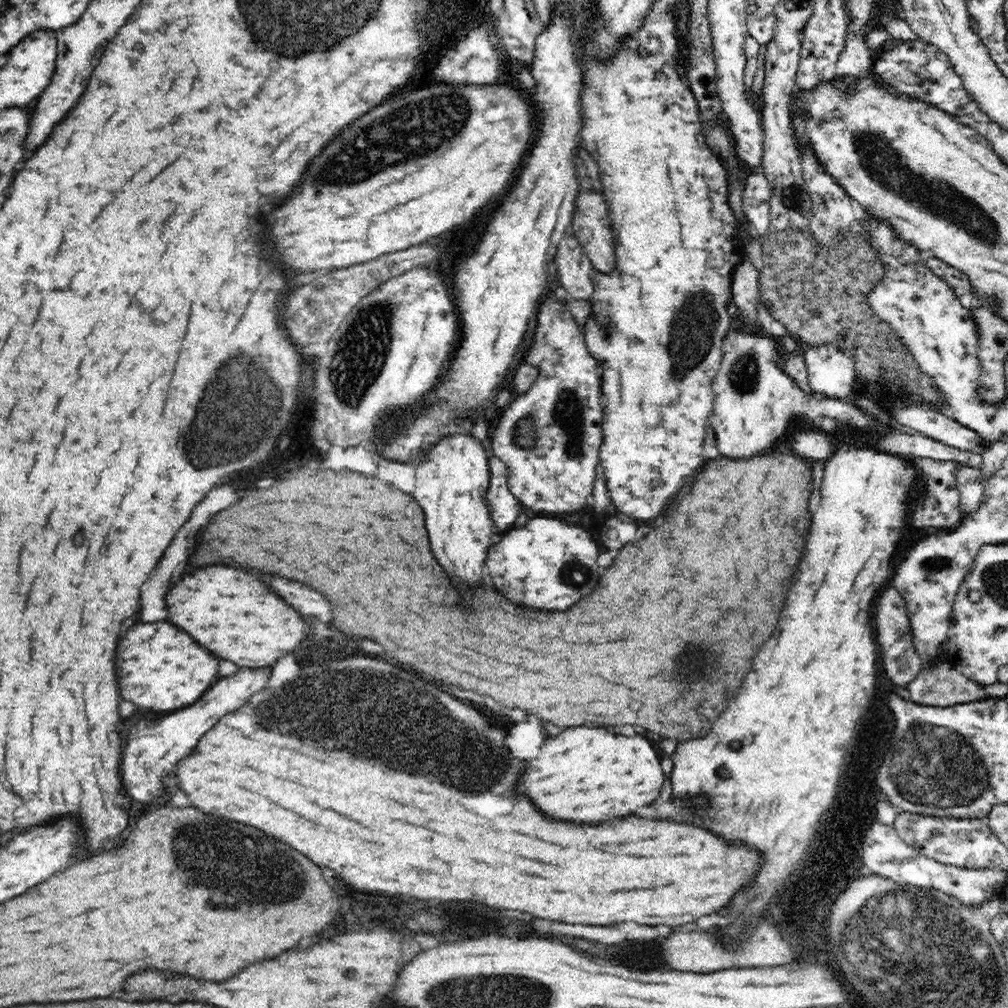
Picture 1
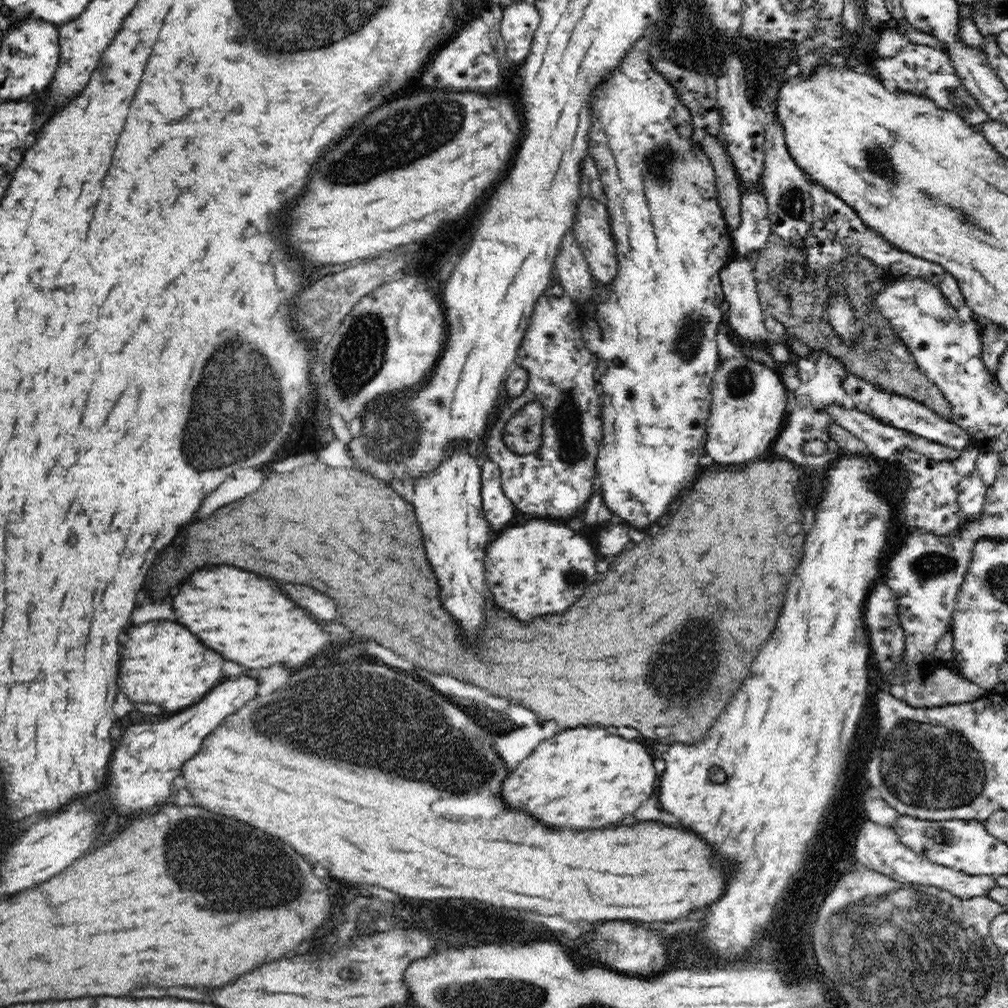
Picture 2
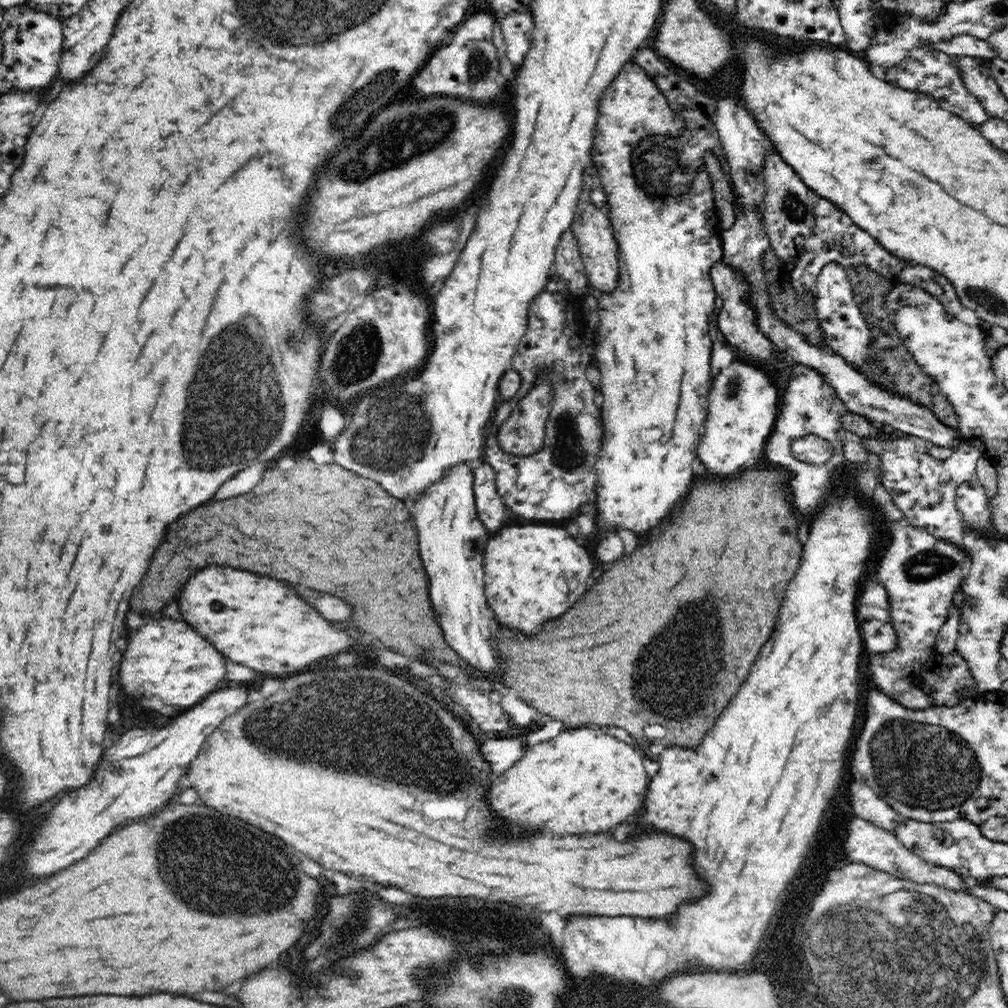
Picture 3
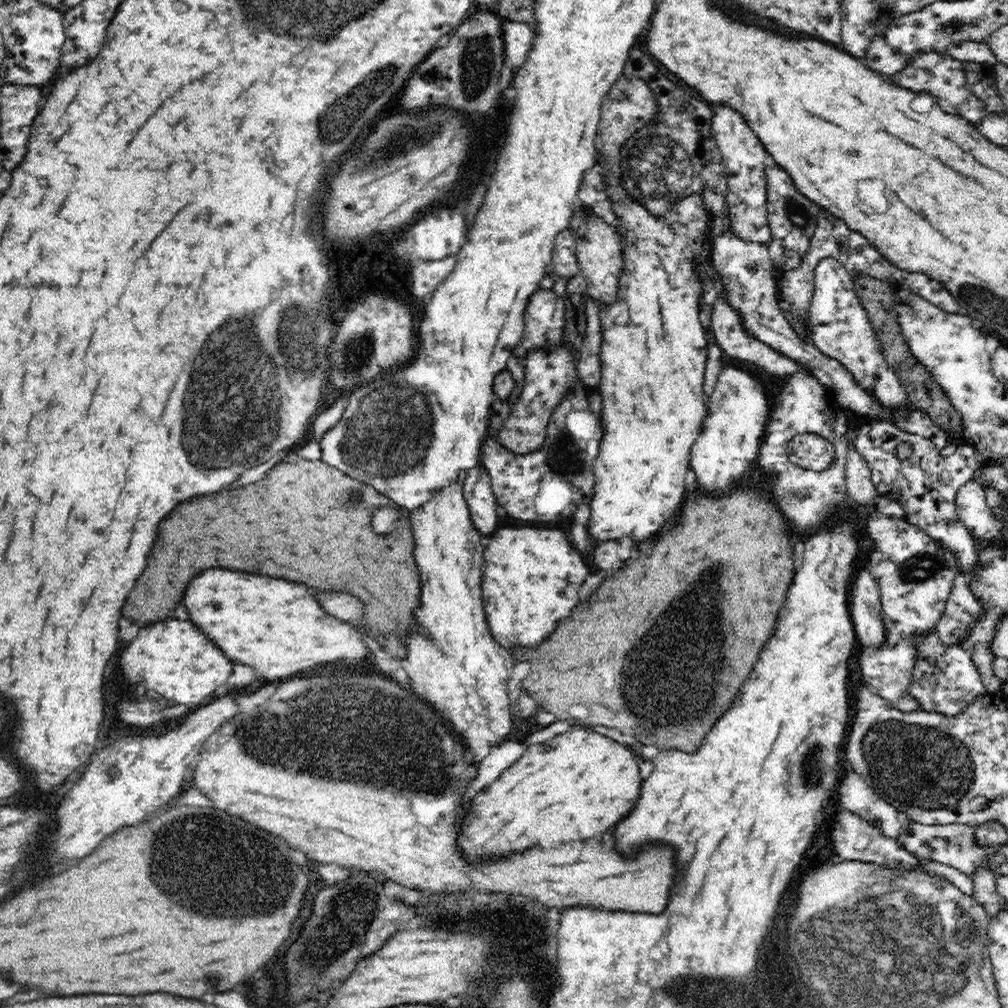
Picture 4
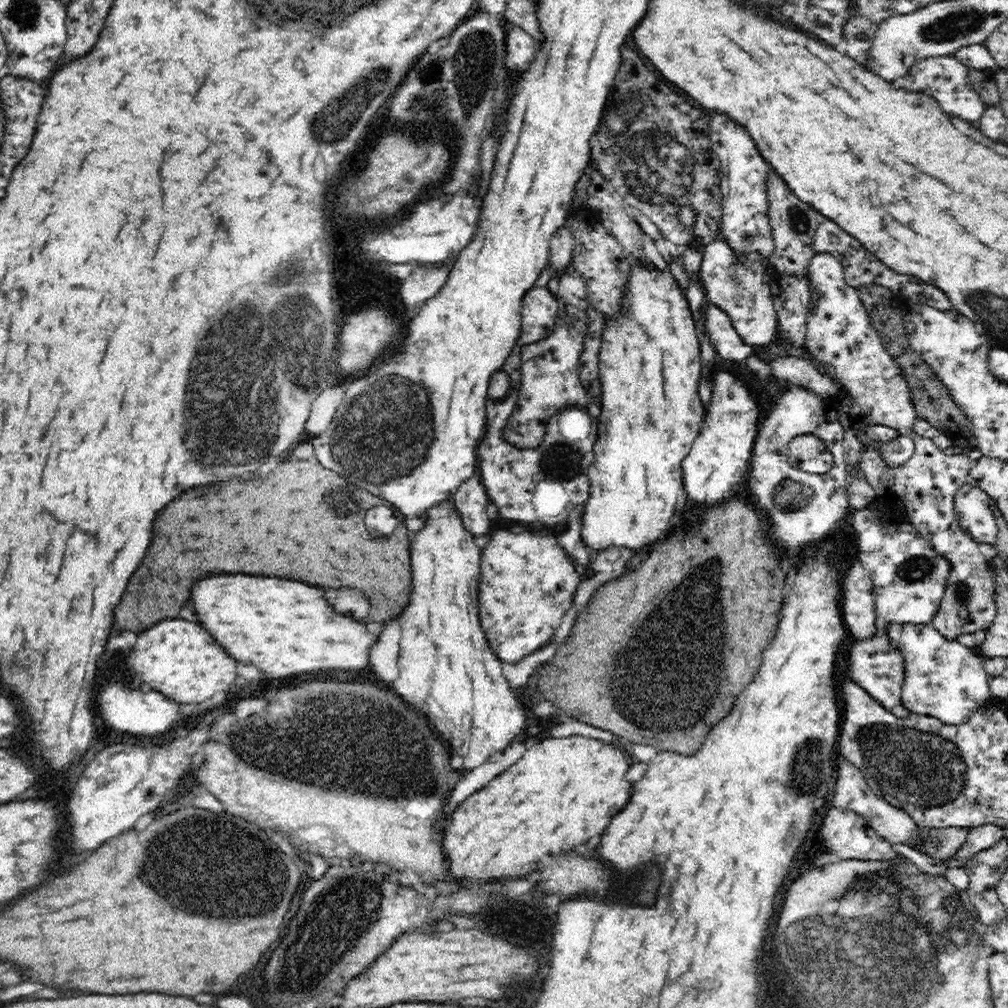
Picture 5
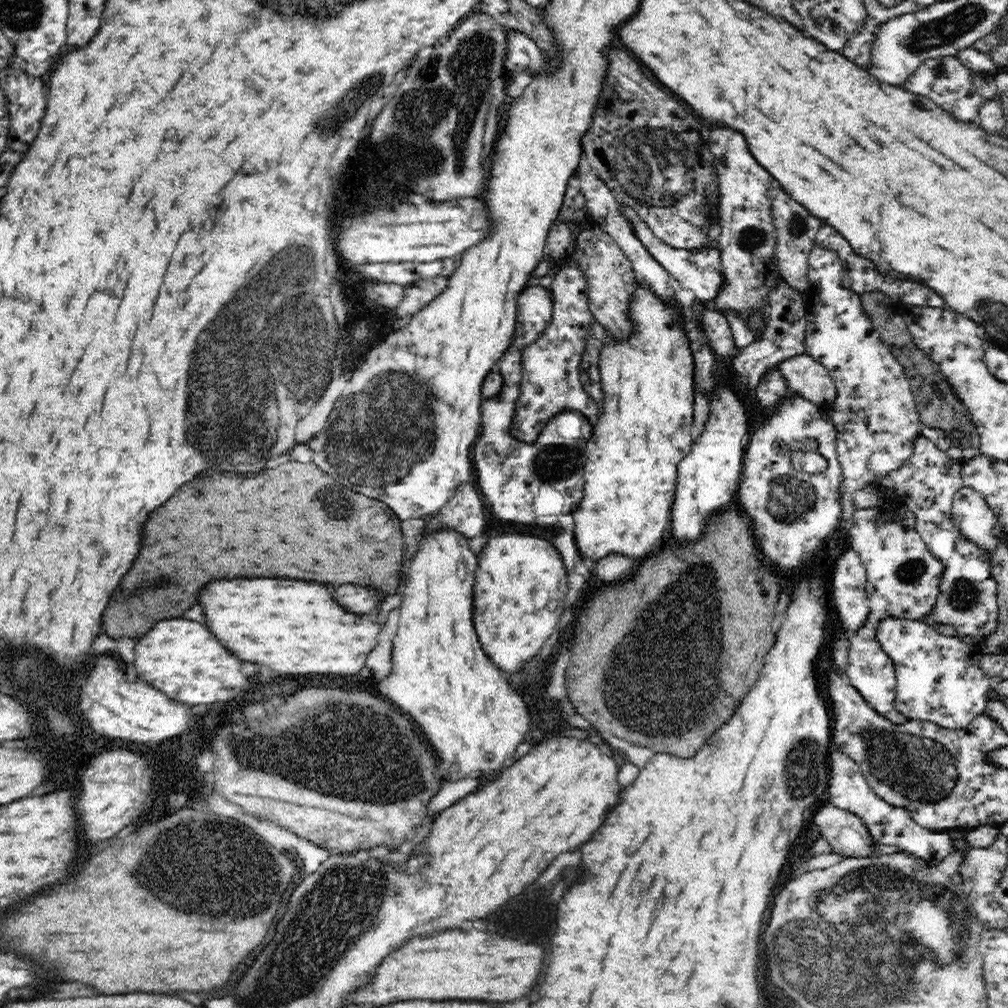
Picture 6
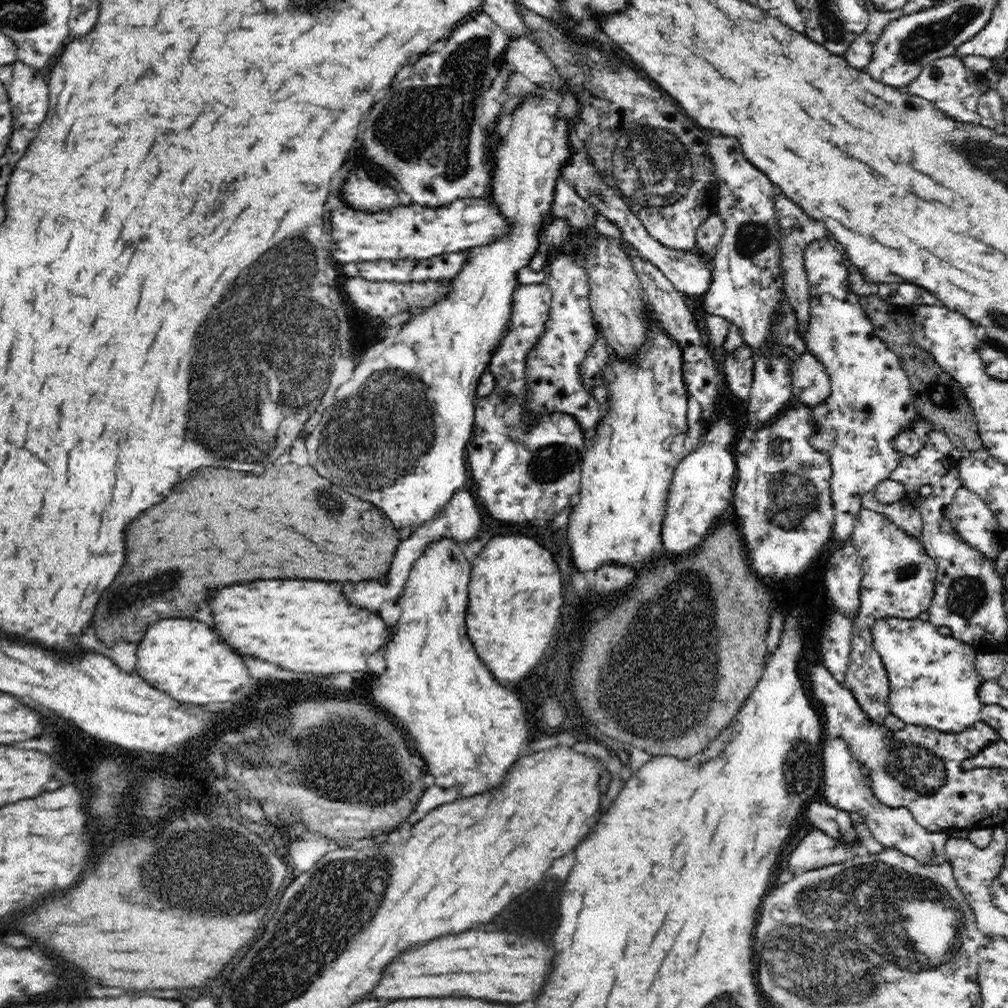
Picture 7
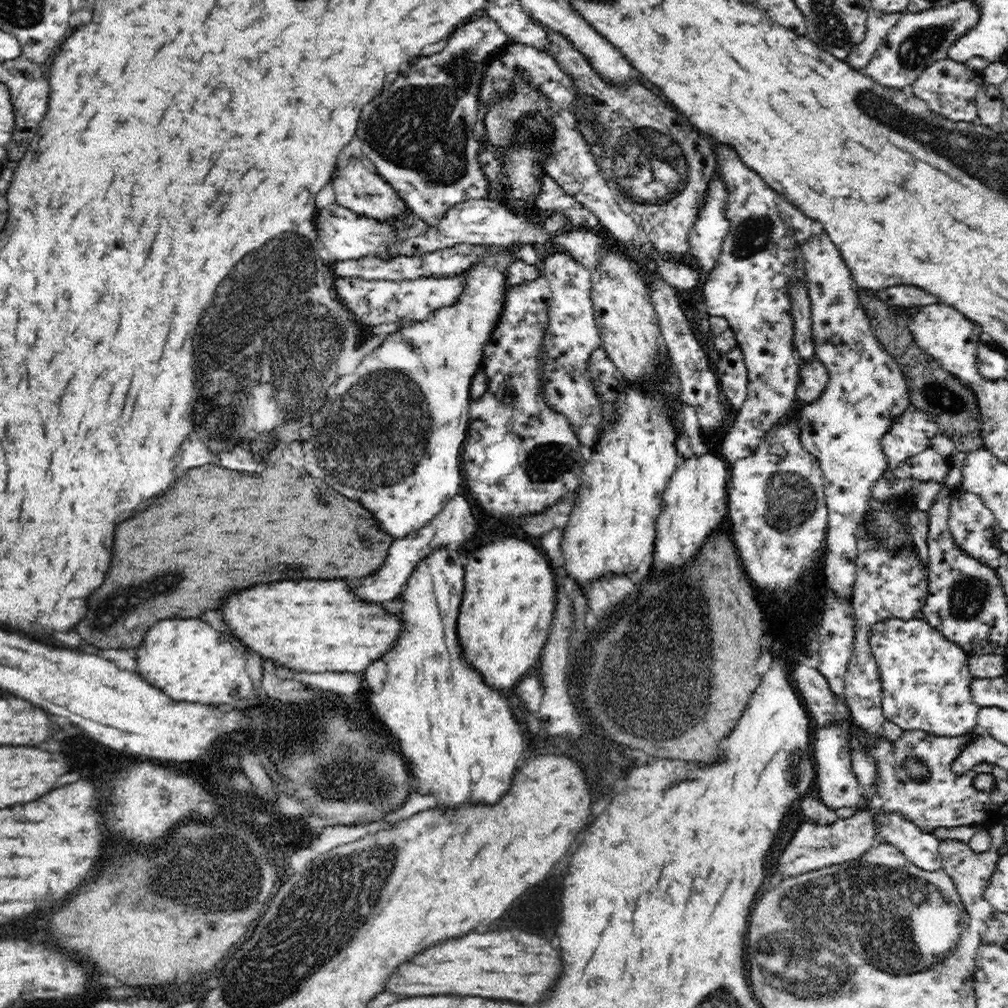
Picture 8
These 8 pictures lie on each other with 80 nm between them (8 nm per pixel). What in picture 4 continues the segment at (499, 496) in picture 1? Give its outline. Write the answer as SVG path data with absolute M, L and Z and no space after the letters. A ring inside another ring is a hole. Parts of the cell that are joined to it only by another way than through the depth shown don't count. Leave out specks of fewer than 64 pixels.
M472 468L464 479L463 497L471 512L475 529L482 534L494 532L504 514L492 492L489 472L486 468Z

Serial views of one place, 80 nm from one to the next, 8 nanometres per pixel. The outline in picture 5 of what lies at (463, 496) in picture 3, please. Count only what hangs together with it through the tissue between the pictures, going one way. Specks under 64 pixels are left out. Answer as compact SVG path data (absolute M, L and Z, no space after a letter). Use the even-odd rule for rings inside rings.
M440 501L424 510L426 526L411 542L411 594L410 603L399 616L401 624L400 652L398 655L398 679L392 688L400 697L410 700L414 708L424 708L430 723L443 733L447 743L452 744L458 764L464 772L488 762L492 752L504 752L504 748L524 730L526 712L520 706L514 691L504 677L502 659L490 647L486 632L479 621L479 578L482 548L476 546L474 533L464 527L458 509L452 510L452 502Z

